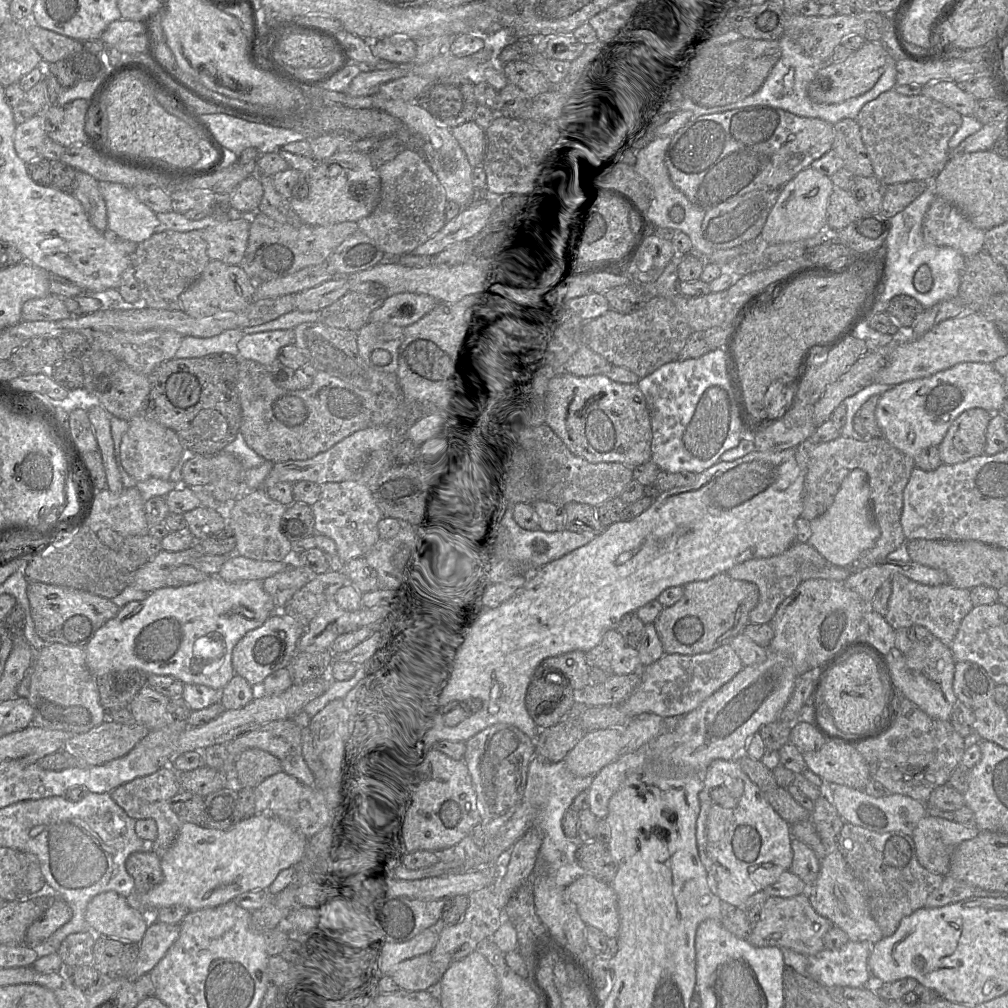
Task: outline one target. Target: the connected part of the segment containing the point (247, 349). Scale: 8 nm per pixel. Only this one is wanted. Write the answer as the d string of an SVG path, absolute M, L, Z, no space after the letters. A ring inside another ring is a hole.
M275 330L257 334L246 334L238 343L240 357L253 360L271 368L279 364L279 351L294 343L293 330Z

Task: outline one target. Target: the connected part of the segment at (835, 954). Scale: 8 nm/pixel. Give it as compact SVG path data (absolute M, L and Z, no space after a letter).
M849 940L839 949L823 949L807 957L806 975L825 986L870 985L868 958L873 944Z

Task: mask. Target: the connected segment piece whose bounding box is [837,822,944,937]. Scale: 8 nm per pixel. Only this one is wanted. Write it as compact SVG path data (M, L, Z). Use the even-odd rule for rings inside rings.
M845 822L837 848L852 874L865 886L870 913L884 937L894 934L904 917L925 907L928 896L944 879L943 875L931 872L919 863L912 837L900 831L878 833Z

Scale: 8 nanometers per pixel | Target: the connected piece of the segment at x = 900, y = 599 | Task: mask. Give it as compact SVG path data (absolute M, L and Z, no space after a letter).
M896 573L890 578L892 592L884 615L887 623L896 631L912 626L923 626L937 637L944 645L950 647L956 637L964 617L974 607L970 589L947 585L925 585Z

